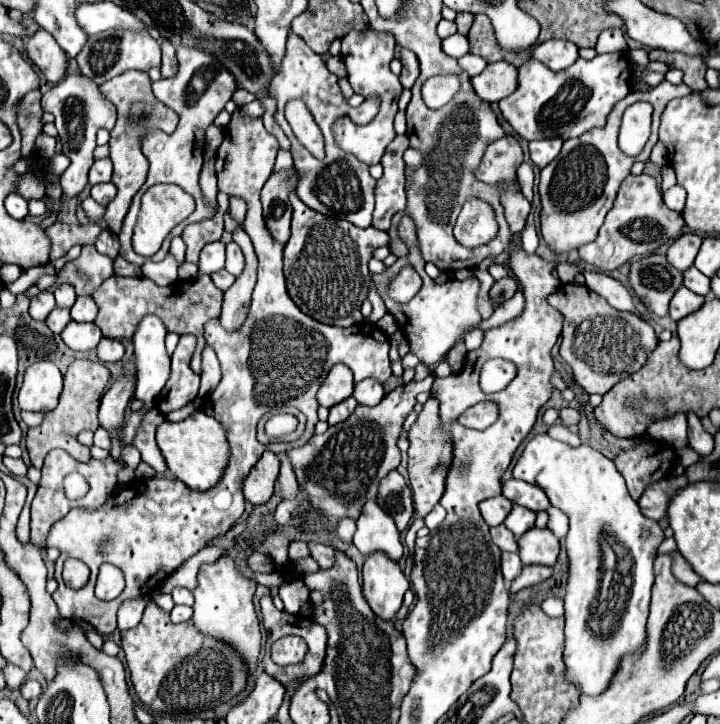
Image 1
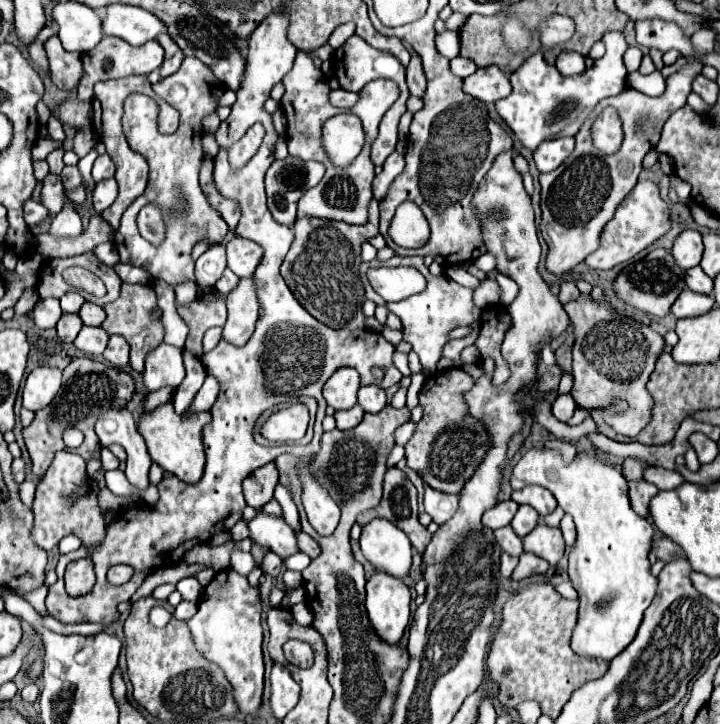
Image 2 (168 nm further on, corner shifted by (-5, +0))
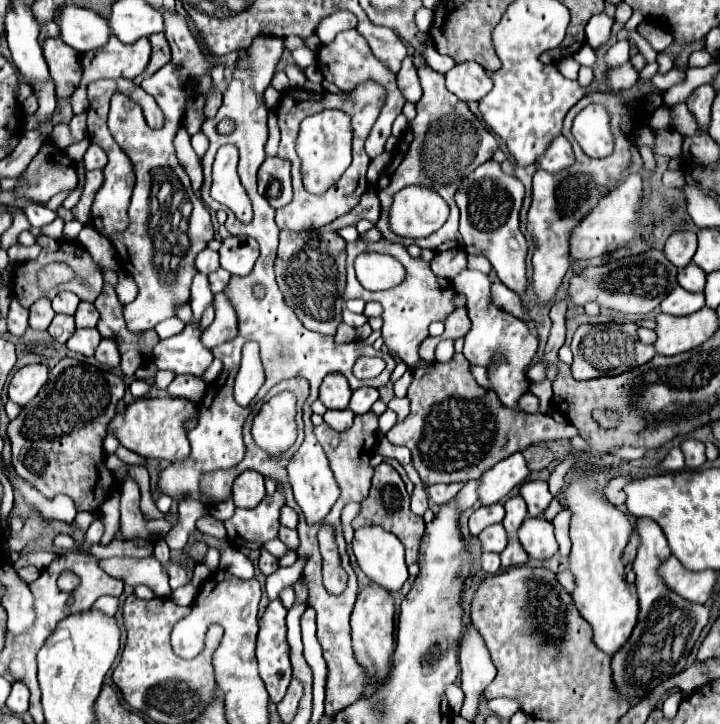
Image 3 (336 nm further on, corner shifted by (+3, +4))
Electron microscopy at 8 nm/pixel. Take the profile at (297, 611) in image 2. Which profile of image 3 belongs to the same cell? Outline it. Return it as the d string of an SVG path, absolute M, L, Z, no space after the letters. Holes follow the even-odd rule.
M280 599L270 601L260 617L256 657L260 677L272 703L280 703L290 685L290 647L286 641L286 607Z

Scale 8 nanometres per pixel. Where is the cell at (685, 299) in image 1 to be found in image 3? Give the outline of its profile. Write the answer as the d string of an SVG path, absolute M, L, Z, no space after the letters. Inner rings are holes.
M676 287L664 301L662 301L662 311L672 313L672 315L690 315L696 313L698 309L704 307L704 295L702 293L690 293L684 291L682 287Z

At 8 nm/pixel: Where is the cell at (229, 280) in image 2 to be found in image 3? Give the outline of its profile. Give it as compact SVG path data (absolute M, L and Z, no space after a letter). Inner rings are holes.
M220 267L216 273L210 273L210 275L208 275L208 279L210 279L210 289L212 289L212 293L216 295L216 293L224 291L224 287L228 285L230 273L228 273L228 271L224 271L224 269Z

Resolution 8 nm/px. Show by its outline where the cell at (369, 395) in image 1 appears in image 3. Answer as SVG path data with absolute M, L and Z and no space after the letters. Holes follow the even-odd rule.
M360 387L352 393L348 407L354 411L354 415L364 415L376 401L378 401L378 391L374 387Z

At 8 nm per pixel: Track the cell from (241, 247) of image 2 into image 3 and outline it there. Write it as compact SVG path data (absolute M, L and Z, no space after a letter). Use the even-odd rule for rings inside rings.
M228 237L220 247L220 267L232 275L248 275L258 259L258 243L252 237Z

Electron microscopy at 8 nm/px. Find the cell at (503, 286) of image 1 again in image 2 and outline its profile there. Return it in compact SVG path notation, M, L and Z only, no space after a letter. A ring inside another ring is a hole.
M484 279L480 287L474 291L474 303L478 307L500 303L500 285L494 279Z

